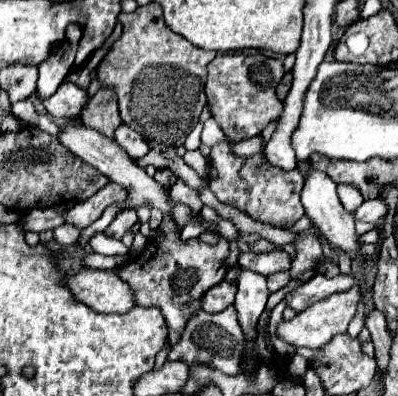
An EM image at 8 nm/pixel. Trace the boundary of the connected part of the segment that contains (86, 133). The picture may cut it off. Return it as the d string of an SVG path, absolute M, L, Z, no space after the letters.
M80 116L78 118L72 118L68 124L64 124L64 128L62 128L62 132L60 132L60 144L64 144L74 156L78 156L78 158L82 158L86 164L90 164L90 166L94 166L96 170L100 170L104 176L108 176L112 182L116 182L116 184L122 184L126 190L128 190L128 200L124 202L124 204L112 204L110 208L106 208L104 210L104 214L92 224L92 226L88 226L85 228L81 236L78 240L78 244L85 245L90 238L96 232L102 232L112 220L114 220L114 216L116 216L116 212L118 210L122 210L122 208L132 208L132 206L148 206L150 210L152 208L158 208L158 210L162 210L162 212L168 212L168 210L172 210L172 214L174 214L174 220L176 220L176 224L178 224L178 228L184 228L188 222L192 222L196 216L192 216L190 212L188 212L188 208L184 206L184 204L172 204L170 200L168 200L168 194L166 194L166 190L162 188L162 184L158 184L158 182L154 182L146 172L144 172L144 168L140 168L140 166L136 166L136 162L114 142L114 138L106 138L104 134L100 134L100 132L96 132L94 128L88 128L88 126L84 126L82 124L82 120L80 120Z

